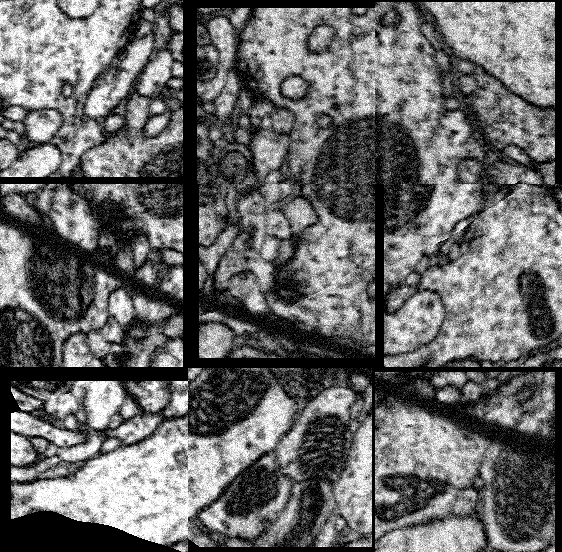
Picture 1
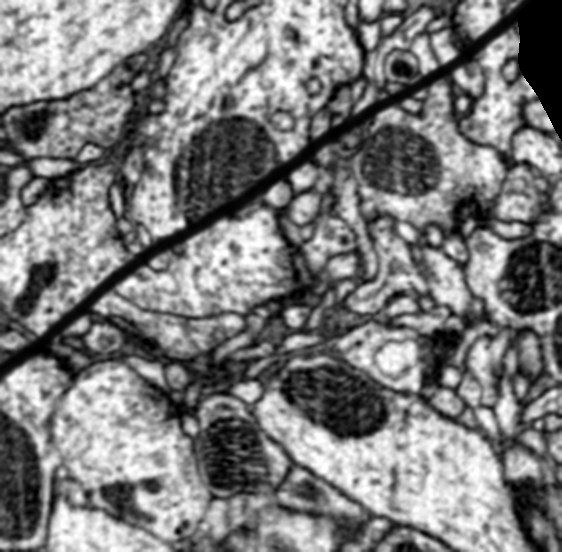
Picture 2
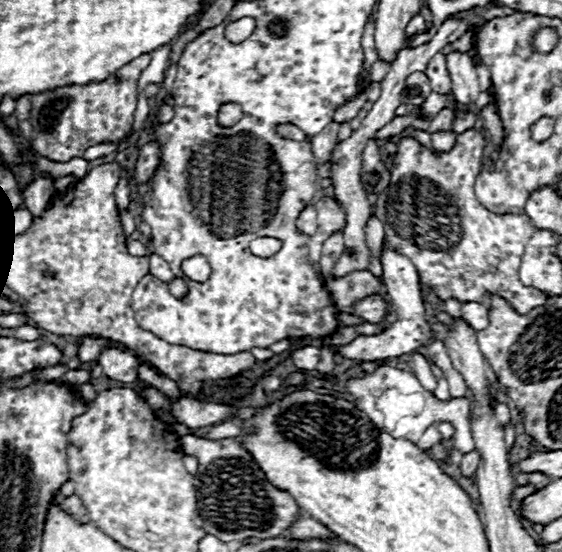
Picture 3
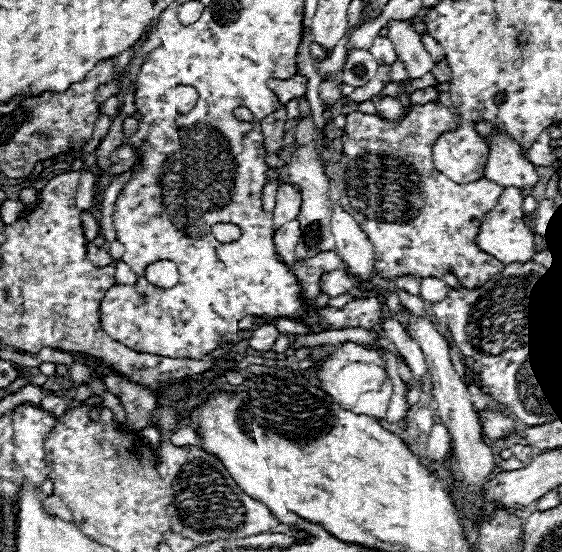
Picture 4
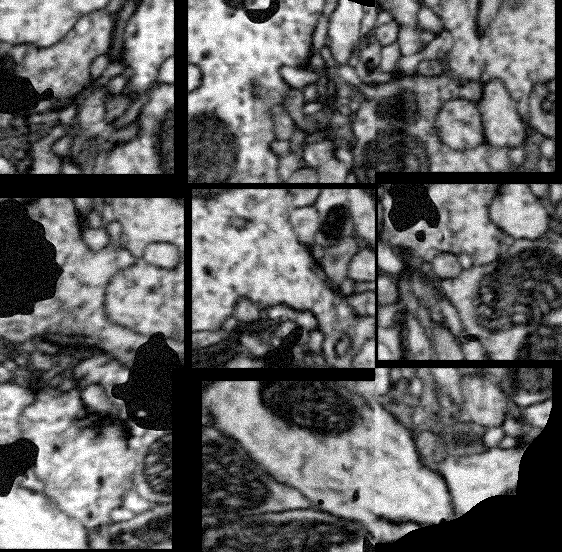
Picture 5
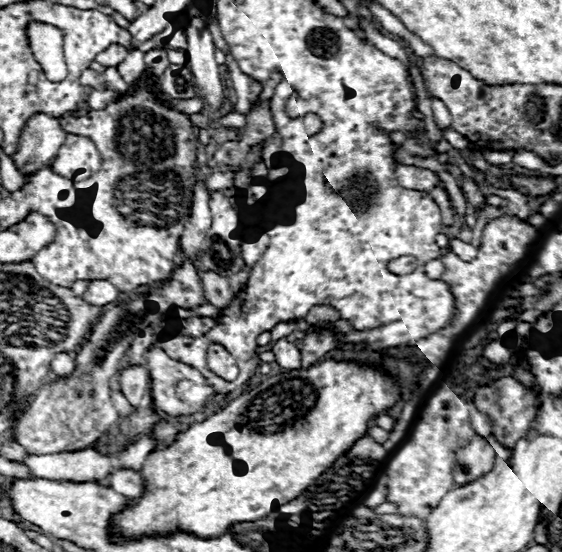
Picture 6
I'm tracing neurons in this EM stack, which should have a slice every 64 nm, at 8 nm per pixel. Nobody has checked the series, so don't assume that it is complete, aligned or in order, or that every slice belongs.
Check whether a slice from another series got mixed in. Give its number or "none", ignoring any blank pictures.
none

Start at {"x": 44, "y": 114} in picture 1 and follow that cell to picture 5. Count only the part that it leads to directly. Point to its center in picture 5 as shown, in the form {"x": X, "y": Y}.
{"x": 540, "y": 120}

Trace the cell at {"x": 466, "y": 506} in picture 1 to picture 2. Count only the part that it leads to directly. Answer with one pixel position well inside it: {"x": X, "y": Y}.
{"x": 72, "y": 491}

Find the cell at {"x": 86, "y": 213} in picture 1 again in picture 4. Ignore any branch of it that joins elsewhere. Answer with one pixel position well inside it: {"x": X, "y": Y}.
{"x": 505, "y": 234}

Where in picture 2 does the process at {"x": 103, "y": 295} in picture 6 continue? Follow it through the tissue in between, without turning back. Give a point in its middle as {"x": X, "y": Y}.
{"x": 454, "y": 246}

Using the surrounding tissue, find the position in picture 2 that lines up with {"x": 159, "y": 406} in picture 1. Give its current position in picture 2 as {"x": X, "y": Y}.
{"x": 424, "y": 384}

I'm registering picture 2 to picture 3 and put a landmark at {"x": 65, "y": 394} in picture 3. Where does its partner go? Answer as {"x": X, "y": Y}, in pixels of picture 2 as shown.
{"x": 45, "y": 372}

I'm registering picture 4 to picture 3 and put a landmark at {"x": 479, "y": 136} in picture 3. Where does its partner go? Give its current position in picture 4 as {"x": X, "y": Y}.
{"x": 437, "y": 107}

